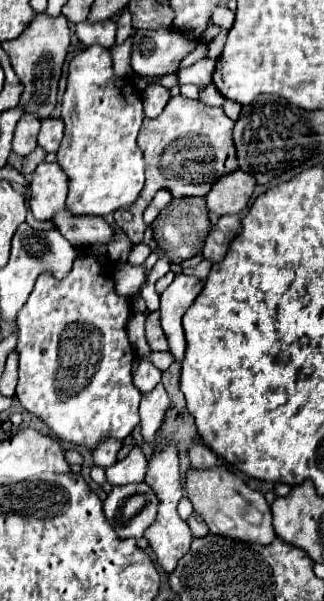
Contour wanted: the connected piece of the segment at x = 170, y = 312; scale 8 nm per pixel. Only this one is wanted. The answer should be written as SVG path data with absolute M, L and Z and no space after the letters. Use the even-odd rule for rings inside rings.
M178 274L174 282L160 294L160 324L168 340L168 352L176 362L184 360L186 338L182 330L182 316L194 298L200 294L204 282L196 276Z

